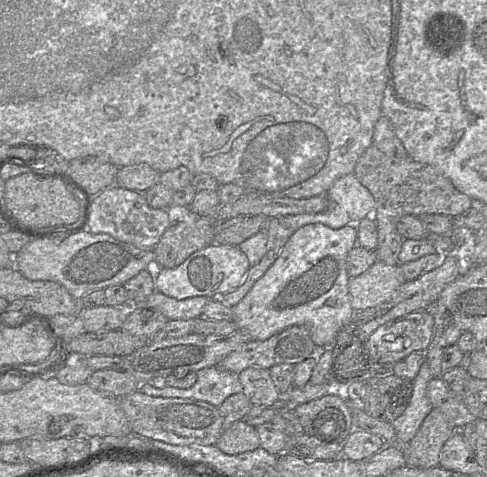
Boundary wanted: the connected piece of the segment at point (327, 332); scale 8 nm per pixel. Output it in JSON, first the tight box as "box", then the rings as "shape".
{"box":[232,223,357,350],"shape":[[[311,223],[297,229],[278,258],[247,294],[234,305],[232,321],[249,340],[264,341],[293,325],[306,326],[318,350],[330,347],[353,314],[347,256],[357,245],[356,224],[332,229]]]}

